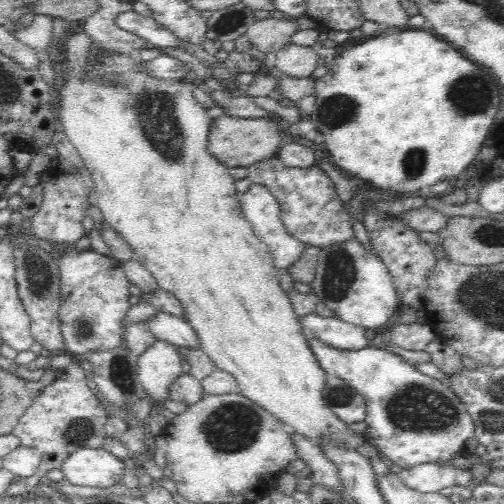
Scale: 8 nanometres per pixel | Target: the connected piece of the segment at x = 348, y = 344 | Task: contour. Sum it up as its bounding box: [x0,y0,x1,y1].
[299,312,371,351]

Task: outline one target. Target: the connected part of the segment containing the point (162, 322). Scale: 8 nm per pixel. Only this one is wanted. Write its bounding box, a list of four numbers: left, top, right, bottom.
[144,311,198,348]

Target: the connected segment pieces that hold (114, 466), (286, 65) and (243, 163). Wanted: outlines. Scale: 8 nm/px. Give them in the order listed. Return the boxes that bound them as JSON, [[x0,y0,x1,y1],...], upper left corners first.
[[60,447,126,488],[275,43,318,78],[208,113,280,168]]

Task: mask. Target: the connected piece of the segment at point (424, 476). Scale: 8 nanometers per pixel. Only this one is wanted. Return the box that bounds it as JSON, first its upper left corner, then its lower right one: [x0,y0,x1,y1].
[397,464,474,494]

